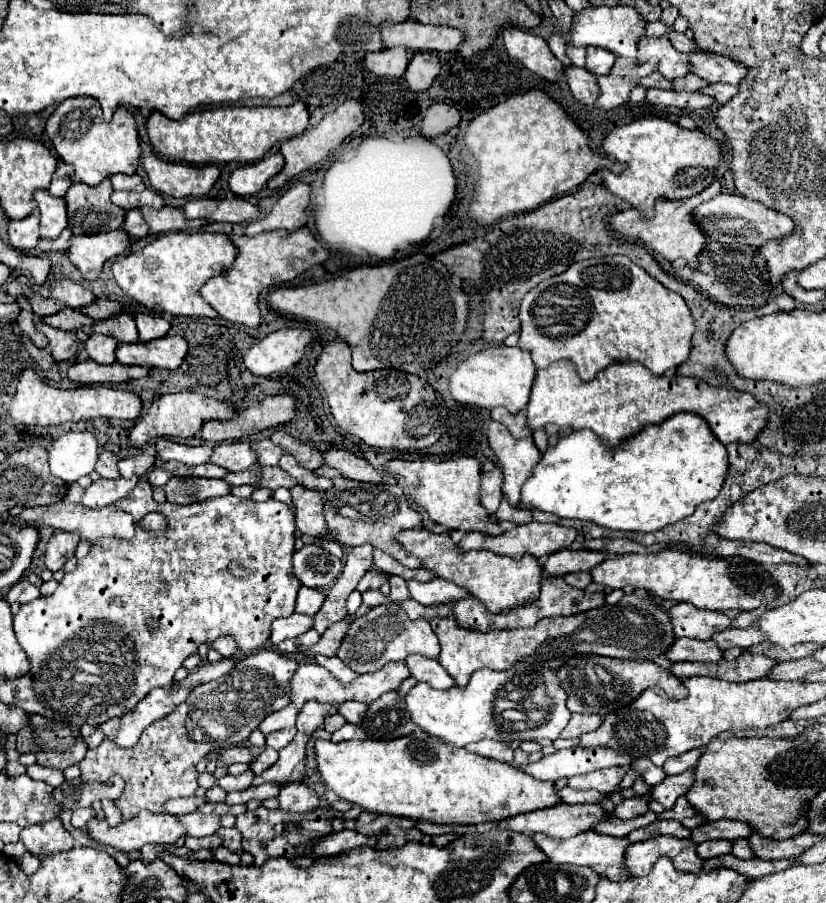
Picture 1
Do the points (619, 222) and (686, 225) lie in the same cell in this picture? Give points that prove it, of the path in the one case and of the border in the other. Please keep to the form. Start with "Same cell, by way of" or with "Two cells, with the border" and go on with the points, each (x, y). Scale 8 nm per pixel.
Same cell, by way of (653, 228)

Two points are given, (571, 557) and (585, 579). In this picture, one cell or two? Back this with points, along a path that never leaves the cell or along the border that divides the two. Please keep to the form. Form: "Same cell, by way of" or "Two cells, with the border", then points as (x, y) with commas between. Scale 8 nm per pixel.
Two cells, with the border (564, 575), (574, 572), (590, 571)

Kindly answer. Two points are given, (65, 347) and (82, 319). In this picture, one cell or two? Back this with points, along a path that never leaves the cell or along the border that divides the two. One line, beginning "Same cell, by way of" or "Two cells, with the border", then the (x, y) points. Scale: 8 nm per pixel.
Two cells, with the border (41, 320), (42, 322), (48, 324), (48, 326), (52, 326), (52, 328), (59, 328), (64, 330), (79, 329), (81, 331)

